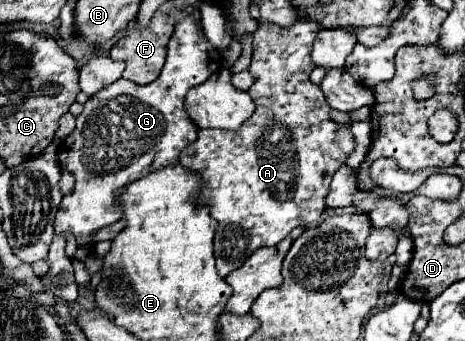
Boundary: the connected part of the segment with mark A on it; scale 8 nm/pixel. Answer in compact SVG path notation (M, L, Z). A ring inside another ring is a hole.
M298 19L298 23L288 29L274 27L272 23L260 23L254 33L252 63L248 67L254 77L254 83L248 89L248 95L256 103L254 115L236 131L198 131L198 139L180 153L180 163L190 171L196 171L204 181L198 203L208 205L210 213L214 213L214 219L218 221L216 269L222 279L230 271L242 267L256 249L280 243L300 223L318 221L326 211L324 197L328 195L330 181L346 161L346 155L354 149L354 137L348 125L338 125L328 117L330 105L326 103L322 89L308 79L310 71L316 67L310 53L318 27L320 25L316 21L304 19Z

